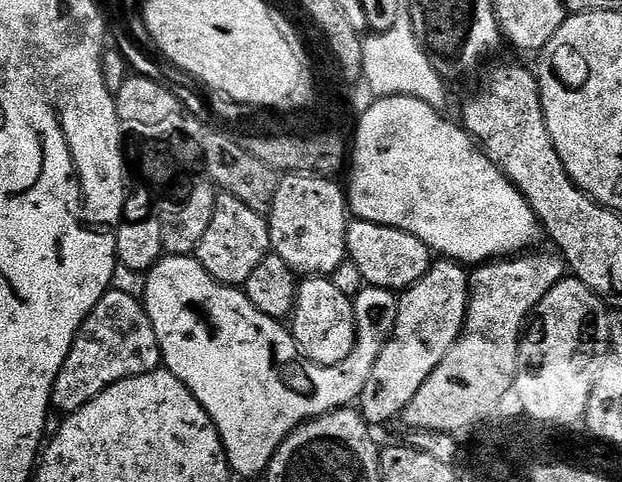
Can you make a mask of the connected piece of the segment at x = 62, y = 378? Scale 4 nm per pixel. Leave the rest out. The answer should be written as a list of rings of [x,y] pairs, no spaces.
[[[109,289],[100,296],[94,309],[85,317],[83,324],[76,332],[70,352],[52,381],[50,404],[54,408],[56,406],[64,414],[71,414],[73,411],[79,411],[84,404],[99,395],[104,388],[117,382],[117,380],[156,371],[161,364],[162,355],[159,342],[156,339],[156,334],[153,333],[151,322],[146,318],[142,302],[136,296]]]

